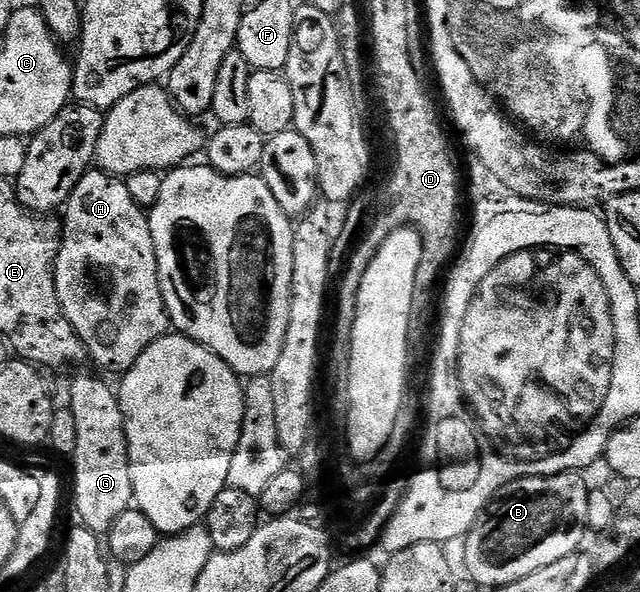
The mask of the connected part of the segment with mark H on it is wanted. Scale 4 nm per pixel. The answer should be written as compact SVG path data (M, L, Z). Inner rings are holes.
M99 167L89 168L78 187L68 196L62 210L62 236L56 260L56 290L62 311L82 339L91 364L123 375L159 337L169 332L168 308L164 305L154 239L150 235L148 213L130 199L127 180L112 177Z

